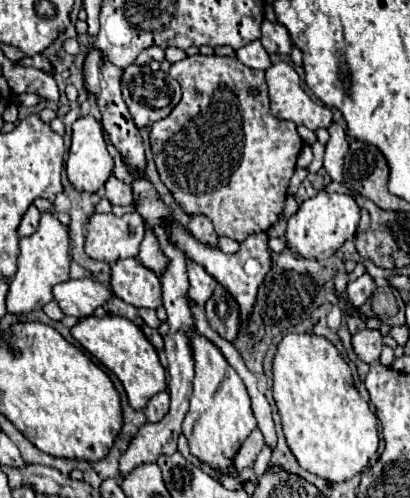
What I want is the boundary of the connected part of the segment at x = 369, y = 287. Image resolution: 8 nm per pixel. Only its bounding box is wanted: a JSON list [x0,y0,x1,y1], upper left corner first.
[346,274,376,308]

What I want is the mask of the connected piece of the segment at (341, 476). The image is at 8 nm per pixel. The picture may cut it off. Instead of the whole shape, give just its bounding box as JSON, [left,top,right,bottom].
[274,334,380,482]

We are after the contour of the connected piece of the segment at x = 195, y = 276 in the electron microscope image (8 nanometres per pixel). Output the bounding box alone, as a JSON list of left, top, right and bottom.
[188,260,216,306]

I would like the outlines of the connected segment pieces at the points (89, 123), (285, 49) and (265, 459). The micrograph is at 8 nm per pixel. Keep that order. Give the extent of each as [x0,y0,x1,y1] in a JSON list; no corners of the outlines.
[[66,116,114,194],[260,20,292,54],[254,444,272,476]]

